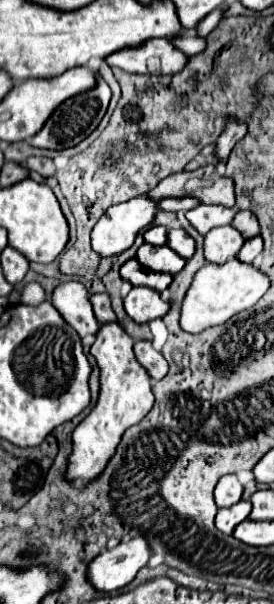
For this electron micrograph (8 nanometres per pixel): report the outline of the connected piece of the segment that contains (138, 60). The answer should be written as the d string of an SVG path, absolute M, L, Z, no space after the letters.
M154 39L136 49L112 53L112 57L106 57L106 63L138 75L176 75L184 69L188 59L190 57L176 49L170 41Z

